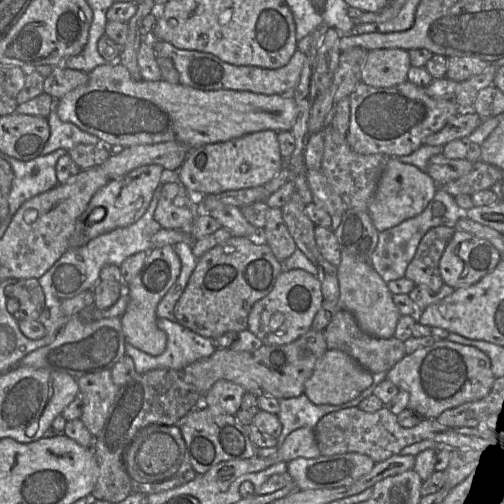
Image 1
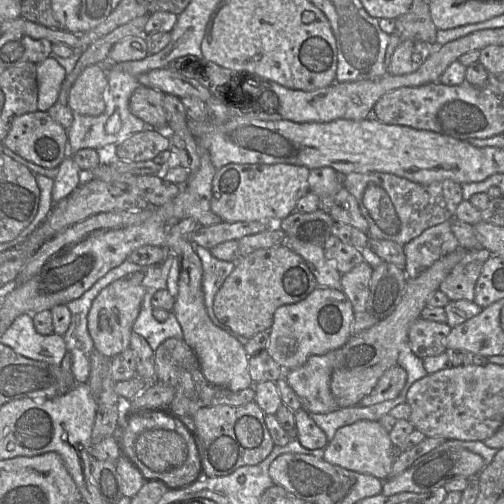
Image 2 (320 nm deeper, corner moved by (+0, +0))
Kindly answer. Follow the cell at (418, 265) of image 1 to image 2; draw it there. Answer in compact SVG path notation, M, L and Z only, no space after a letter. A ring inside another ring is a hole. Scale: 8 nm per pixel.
M483 247L468 250L440 284L439 290L450 300L474 301L475 284L483 264L491 255L492 253Z

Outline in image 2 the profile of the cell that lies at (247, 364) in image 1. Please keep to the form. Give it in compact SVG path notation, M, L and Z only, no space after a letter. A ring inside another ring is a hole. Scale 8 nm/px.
M459 246L454 252L436 261L417 277L407 278L403 296L395 311L376 325L351 335L347 343L336 350L330 388L340 408L356 406L373 390L388 369L398 365L399 351L401 346L408 342L410 326L421 317L422 310L427 306L428 297L439 290L440 284L463 259L467 251L468 249Z

